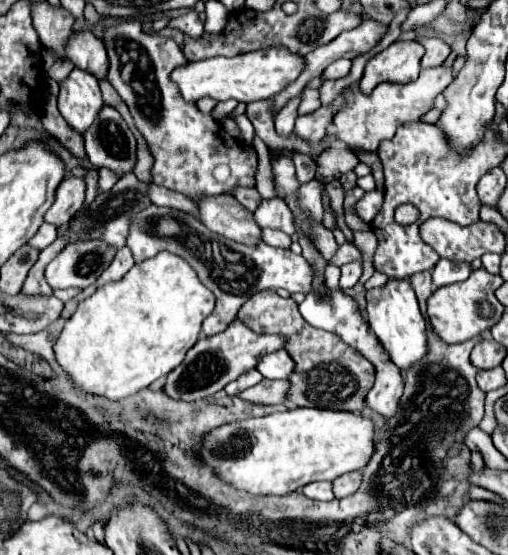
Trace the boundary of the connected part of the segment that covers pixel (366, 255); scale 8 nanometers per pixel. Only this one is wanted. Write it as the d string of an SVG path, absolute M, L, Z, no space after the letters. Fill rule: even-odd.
M370 229L368 231L354 231L354 243L362 251L362 259L364 259L364 273L360 277L360 283L366 283L374 275L372 255L374 255L374 249L376 249L376 237Z

